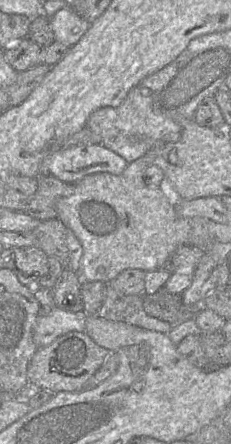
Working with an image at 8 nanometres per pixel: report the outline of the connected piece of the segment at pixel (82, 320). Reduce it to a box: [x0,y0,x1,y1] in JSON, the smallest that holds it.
[33,307,87,349]

